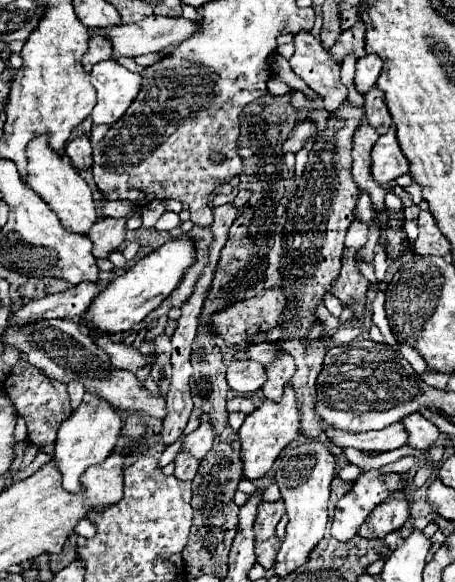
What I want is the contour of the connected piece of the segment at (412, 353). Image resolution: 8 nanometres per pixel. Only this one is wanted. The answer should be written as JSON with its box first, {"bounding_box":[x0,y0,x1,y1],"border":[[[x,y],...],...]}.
{"bounding_box":[401,345,427,375],"border":[[[401,345],[401,355],[411,363],[411,367],[421,375],[425,369],[427,369],[427,363],[423,361],[423,357],[415,351],[415,349],[411,349],[411,347],[407,347],[407,345]]]}

